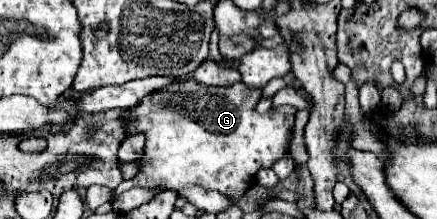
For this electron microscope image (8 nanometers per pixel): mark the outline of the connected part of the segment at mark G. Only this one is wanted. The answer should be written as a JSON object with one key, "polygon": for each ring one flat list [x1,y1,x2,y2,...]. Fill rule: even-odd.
{"polygon":[[176,81,168,85,166,89,144,97,140,105,130,109,130,129,132,133,144,133,146,135,146,157,150,157,150,163,146,169,138,171,138,175,128,183,130,187,166,187,166,189,188,189,194,185,216,189,232,199,242,197,242,189,250,187,256,173,260,169,272,167,278,159,288,155,290,149,290,137,292,127,296,121,296,107,282,105,276,111,268,111,264,115,258,115,254,111,256,103,260,101,260,91,248,89,248,85,236,83,232,87,208,87,200,85,196,81]]}

